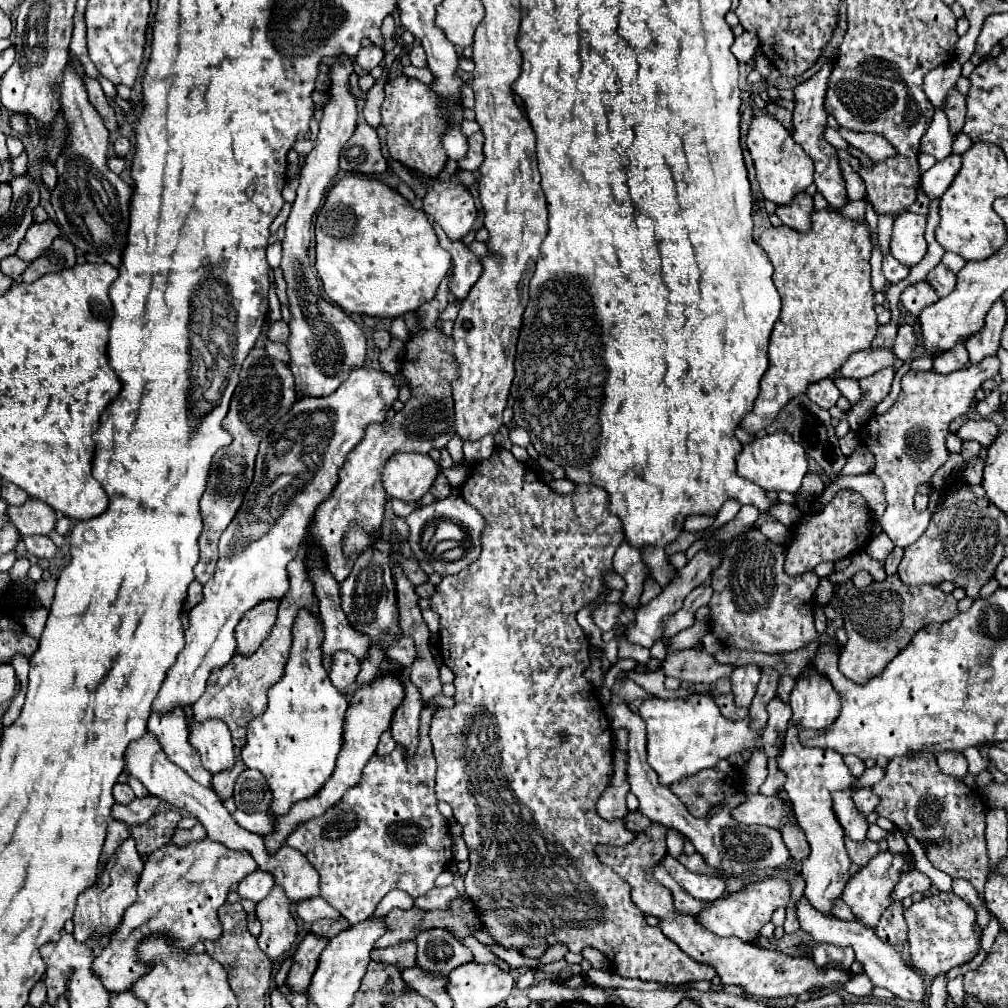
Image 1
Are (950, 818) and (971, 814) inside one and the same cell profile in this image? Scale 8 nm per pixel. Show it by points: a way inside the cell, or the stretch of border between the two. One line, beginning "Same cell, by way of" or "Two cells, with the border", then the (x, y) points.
Same cell, by way of (961, 813)

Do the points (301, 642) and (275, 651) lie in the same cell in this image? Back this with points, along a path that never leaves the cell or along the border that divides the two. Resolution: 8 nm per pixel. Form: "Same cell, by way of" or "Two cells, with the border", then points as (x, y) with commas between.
Two cells, with the border (247, 726), (266, 712), (268, 691), (273, 688), (284, 674), (284, 667), (288, 662), (292, 644), (292, 627), (298, 611), (306, 608), (319, 616)

